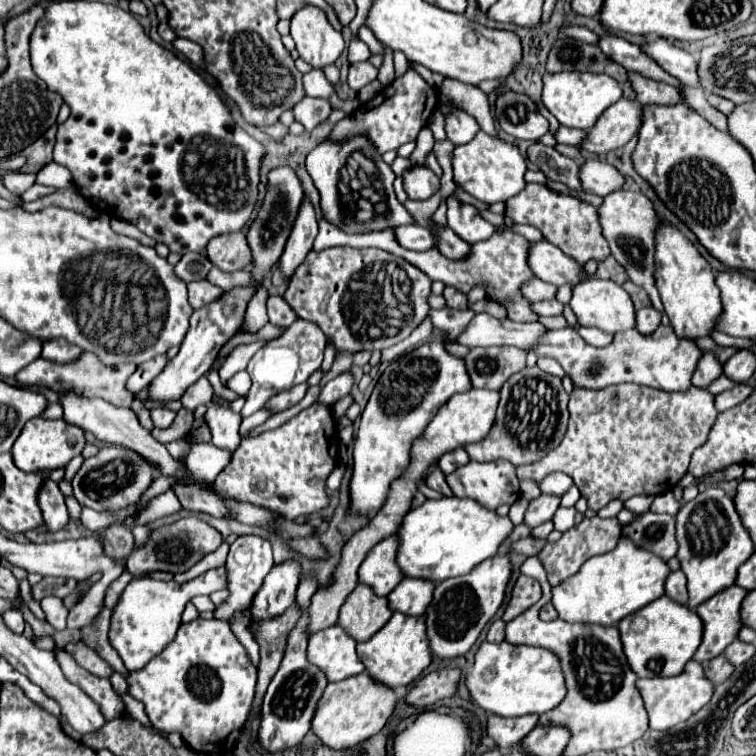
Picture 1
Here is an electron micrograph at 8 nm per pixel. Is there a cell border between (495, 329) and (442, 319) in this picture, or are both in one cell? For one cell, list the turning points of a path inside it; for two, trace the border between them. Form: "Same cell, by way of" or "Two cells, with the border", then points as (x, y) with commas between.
Two cells, with the border (456, 341), (456, 335), (461, 335), (465, 331), (467, 324), (473, 319), (473, 316), (476, 315)

